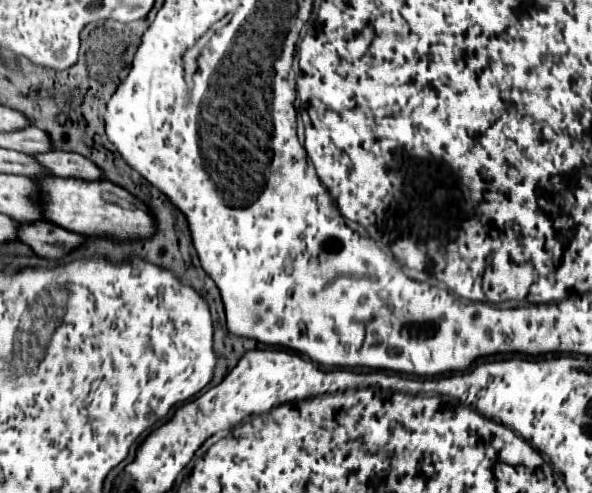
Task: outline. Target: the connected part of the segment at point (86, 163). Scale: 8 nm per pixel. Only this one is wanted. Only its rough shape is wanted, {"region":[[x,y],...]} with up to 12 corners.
{"region":[[74,152],[38,154],[56,176],[104,178],[94,162]]}

